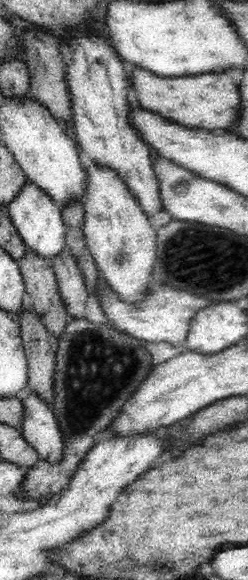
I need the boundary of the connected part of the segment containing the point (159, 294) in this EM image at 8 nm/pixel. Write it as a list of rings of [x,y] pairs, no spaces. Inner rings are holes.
[[[99,273],[97,277],[94,296],[97,297],[105,317],[107,317],[108,324],[114,326],[117,330],[127,332],[137,339],[147,341],[147,343],[167,342],[171,345],[186,343],[188,322],[191,321],[191,317],[195,317],[197,309],[201,309],[205,305],[211,305],[210,299],[169,287],[169,285],[148,286],[139,301],[123,301],[118,293],[110,289],[109,285],[106,285],[102,273]]]

